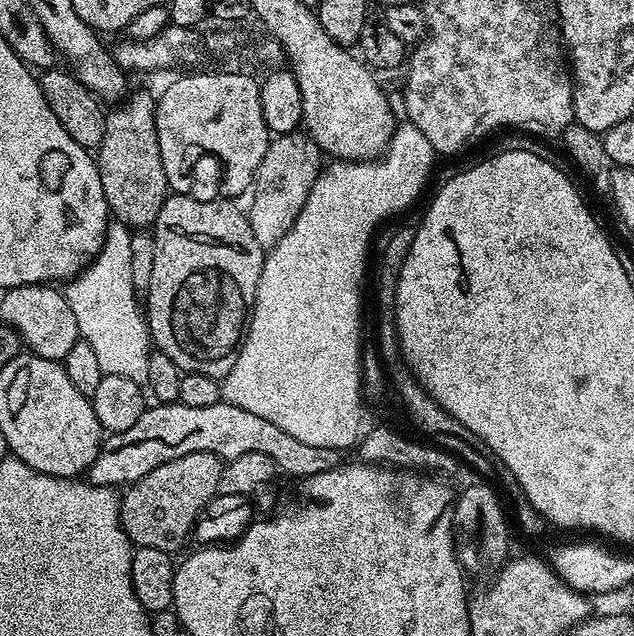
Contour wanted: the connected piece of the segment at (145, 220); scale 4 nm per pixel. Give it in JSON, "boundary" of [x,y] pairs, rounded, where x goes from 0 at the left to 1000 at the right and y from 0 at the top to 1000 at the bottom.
{"boundary":[[[213,142],[166,178],[164,212],[148,237],[148,247],[175,341],[203,358],[233,358],[244,351],[256,321],[268,310],[268,294],[262,283],[262,264],[256,264],[256,239],[249,233],[246,212],[248,156],[233,142]]]}

